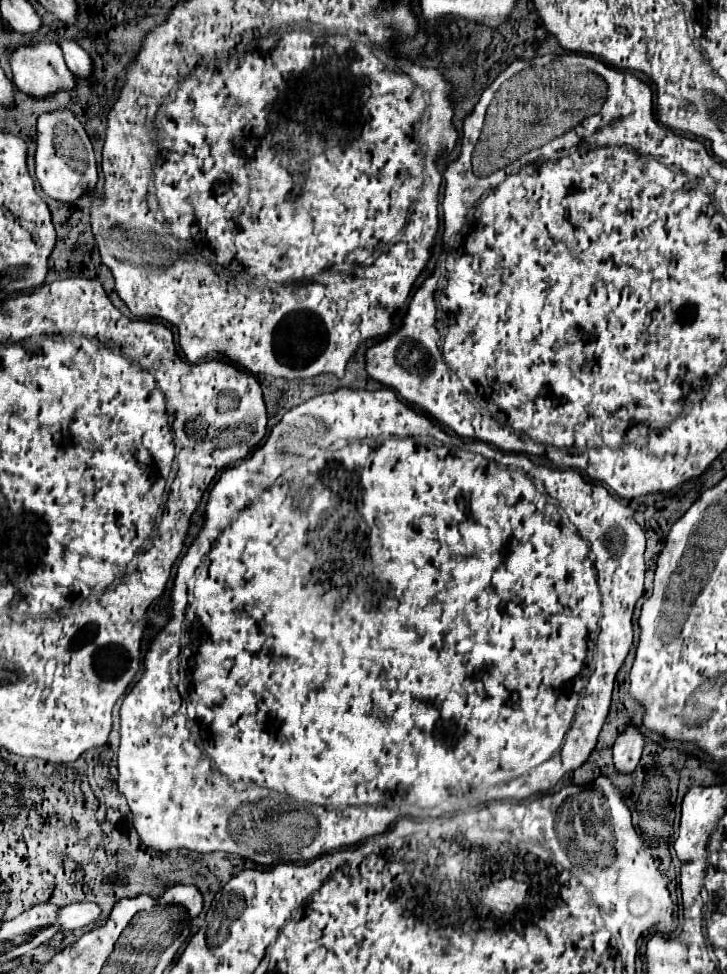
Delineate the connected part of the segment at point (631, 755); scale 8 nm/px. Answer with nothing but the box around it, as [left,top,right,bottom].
[613,728,645,774]

